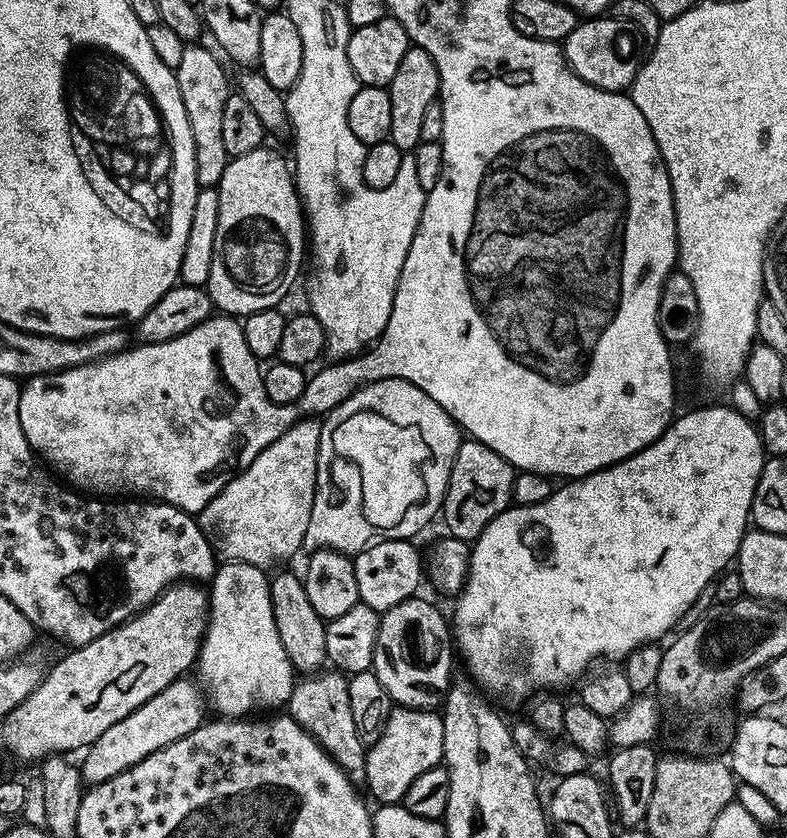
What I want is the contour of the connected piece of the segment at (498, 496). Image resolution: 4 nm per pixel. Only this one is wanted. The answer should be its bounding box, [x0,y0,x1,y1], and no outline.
[442,439,516,541]

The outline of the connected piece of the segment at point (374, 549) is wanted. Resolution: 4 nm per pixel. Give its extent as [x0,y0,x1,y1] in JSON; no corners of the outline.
[352,540,426,613]

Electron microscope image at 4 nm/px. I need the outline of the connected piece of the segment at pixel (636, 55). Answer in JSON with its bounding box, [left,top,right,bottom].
[562,18,642,92]

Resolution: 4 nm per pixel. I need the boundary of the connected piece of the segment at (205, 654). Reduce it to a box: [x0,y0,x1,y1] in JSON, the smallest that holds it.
[198,560,294,718]

